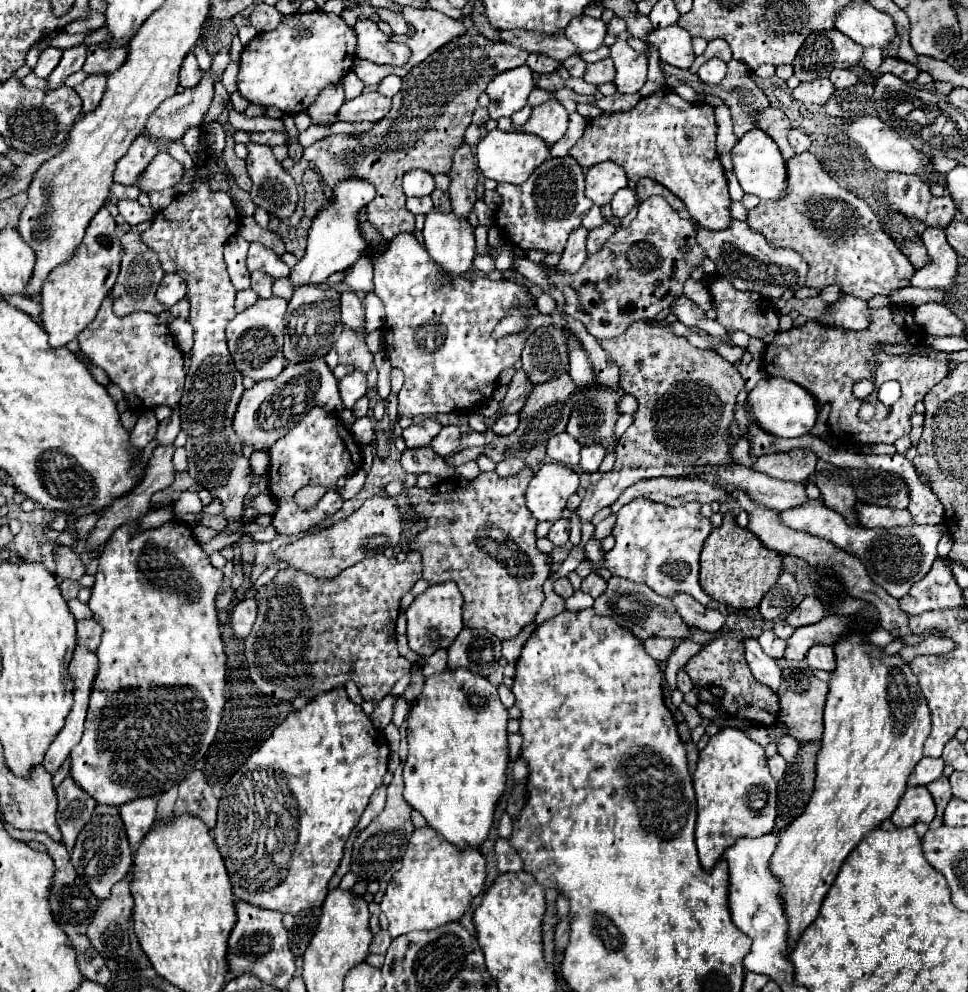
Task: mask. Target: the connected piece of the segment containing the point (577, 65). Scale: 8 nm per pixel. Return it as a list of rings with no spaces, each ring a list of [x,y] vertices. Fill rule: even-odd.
[[[575,54],[575,56],[565,58],[565,60],[563,60],[563,66],[569,70],[569,74],[571,74],[573,78],[579,78],[579,76],[585,74],[585,66],[587,66],[587,62],[585,62],[579,54]]]

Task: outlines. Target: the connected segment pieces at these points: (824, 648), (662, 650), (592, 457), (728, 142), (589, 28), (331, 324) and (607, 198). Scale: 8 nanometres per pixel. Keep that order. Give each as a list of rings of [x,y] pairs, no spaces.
[[[817,644],[817,646],[813,646],[813,648],[807,652],[805,662],[807,662],[809,668],[817,668],[817,670],[827,670],[827,672],[831,672],[831,670],[835,668],[833,648],[827,646],[827,644]]]
[[[647,638],[643,642],[647,654],[651,654],[655,660],[663,662],[669,658],[669,654],[673,652],[673,648],[679,644],[679,640],[667,640],[667,638]]]
[[[595,444],[595,446],[589,446],[589,448],[581,450],[579,466],[583,468],[583,472],[595,474],[599,470],[599,464],[601,464],[603,458],[605,458],[605,450],[599,444]]]
[[[725,104],[717,106],[715,108],[715,114],[717,114],[717,152],[719,152],[719,158],[721,158],[721,164],[731,170],[731,148],[733,144],[737,142],[737,138],[733,136],[733,124],[731,124],[731,114],[729,114],[729,108]]]
[[[581,14],[573,18],[571,24],[565,28],[565,36],[577,46],[579,54],[593,52],[603,44],[607,36],[607,24],[601,18],[591,18]]]
[[[319,286],[295,288],[295,294],[289,300],[287,314],[285,314],[283,352],[289,362],[305,362],[305,360],[325,358],[325,354],[335,346],[337,338],[343,332],[339,304],[341,304],[341,294],[333,288],[319,288]]]
[[[611,160],[595,164],[593,168],[585,170],[585,194],[587,198],[593,200],[597,206],[607,206],[611,204],[613,196],[617,190],[627,186],[627,176],[621,166],[613,164]]]

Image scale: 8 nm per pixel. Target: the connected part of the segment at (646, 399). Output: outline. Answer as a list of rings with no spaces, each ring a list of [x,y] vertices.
[[[633,322],[629,328],[615,338],[601,340],[603,350],[615,360],[621,370],[621,388],[627,394],[633,394],[639,402],[635,412],[635,422],[621,436],[617,444],[617,460],[611,472],[603,474],[603,478],[587,488],[585,498],[581,500],[577,518],[581,522],[591,522],[591,518],[605,506],[611,506],[619,494],[641,478],[657,478],[657,476],[673,476],[681,478],[691,472],[695,466],[703,464],[731,464],[729,448],[733,442],[727,438],[727,428],[733,418],[733,406],[737,394],[743,390],[745,382],[737,368],[719,356],[713,350],[695,348],[687,342],[687,338],[675,336],[669,326],[655,326],[647,322]]]

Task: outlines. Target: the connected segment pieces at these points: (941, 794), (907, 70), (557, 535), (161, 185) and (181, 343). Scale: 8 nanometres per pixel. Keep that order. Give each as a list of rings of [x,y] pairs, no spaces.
[[[941,776],[939,780],[935,780],[935,782],[931,782],[929,786],[927,786],[927,790],[931,792],[931,796],[933,796],[933,800],[935,800],[935,804],[937,804],[937,816],[935,816],[935,820],[929,824],[931,828],[939,828],[943,822],[941,822],[941,812],[945,810],[945,806],[949,804],[949,800],[951,800],[951,788],[949,788],[949,778],[947,776]]]
[[[885,58],[877,74],[883,74],[883,72],[893,72],[899,78],[903,78],[905,82],[911,82],[911,80],[915,80],[919,76],[919,70],[913,68],[913,64],[901,60],[901,58]]]
[[[555,520],[551,530],[549,530],[549,536],[547,536],[555,546],[563,546],[567,540],[569,540],[569,520]]]
[[[159,152],[149,162],[149,168],[141,174],[141,178],[137,178],[137,188],[141,192],[165,190],[177,184],[181,180],[181,174],[183,174],[183,166],[177,160],[173,160],[167,152]]]
[[[173,320],[169,324],[169,330],[171,330],[177,346],[181,348],[181,352],[189,354],[191,346],[193,346],[193,328],[187,324],[187,320]]]

